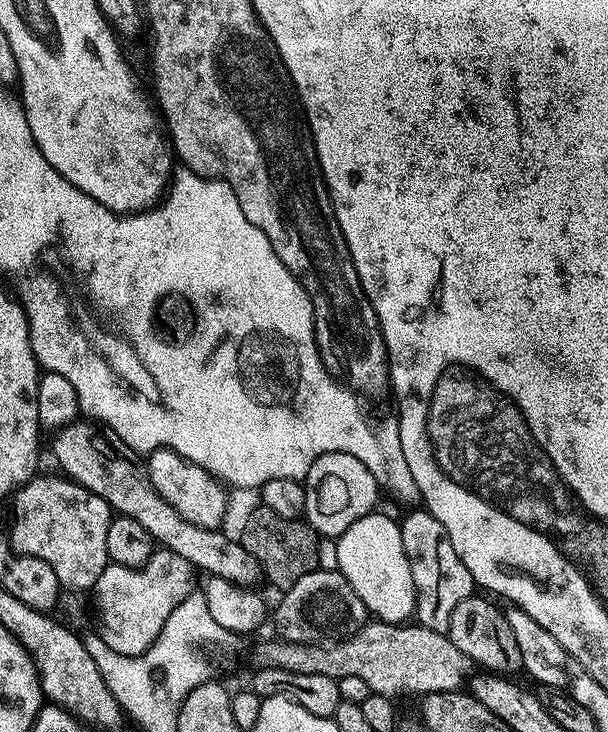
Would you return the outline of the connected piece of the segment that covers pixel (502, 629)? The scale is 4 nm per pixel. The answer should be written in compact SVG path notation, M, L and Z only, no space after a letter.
M483 595L467 596L458 606L454 606L454 614L450 618L450 626L446 635L468 656L473 665L479 666L485 672L495 672L502 676L511 677L512 672L520 672L524 667L522 653L518 650L518 641L514 638L514 630L510 630L510 622L503 611L499 612L491 599Z

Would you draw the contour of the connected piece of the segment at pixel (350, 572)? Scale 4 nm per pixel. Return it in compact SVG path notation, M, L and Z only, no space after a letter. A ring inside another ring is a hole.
M378 513L364 515L337 537L334 544L336 568L354 587L371 615L381 623L400 624L407 621L404 619L410 618L415 611L413 575L410 573L405 547L402 546L399 523Z

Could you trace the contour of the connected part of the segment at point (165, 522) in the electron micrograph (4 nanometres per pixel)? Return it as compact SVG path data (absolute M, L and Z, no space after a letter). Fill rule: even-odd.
M80 418L76 423L68 424L67 427L57 431L55 436L56 441L52 444L52 452L56 455L57 462L60 463L59 471L67 479L81 484L86 490L101 496L113 513L134 518L134 522L142 522L142 526L146 526L146 530L152 535L152 539L157 545L163 546L169 552L182 554L195 569L200 571L201 568L208 576L226 578L238 586L251 589L255 589L256 583L261 582L262 571L258 558L254 558L254 554L246 551L239 539L232 537L231 540L230 537L223 536L223 531L200 528L197 524L186 522L186 518L182 518L168 502L162 499L158 490L154 490L148 477L145 461L137 453L131 452L118 438L118 434L102 430L101 425Z

